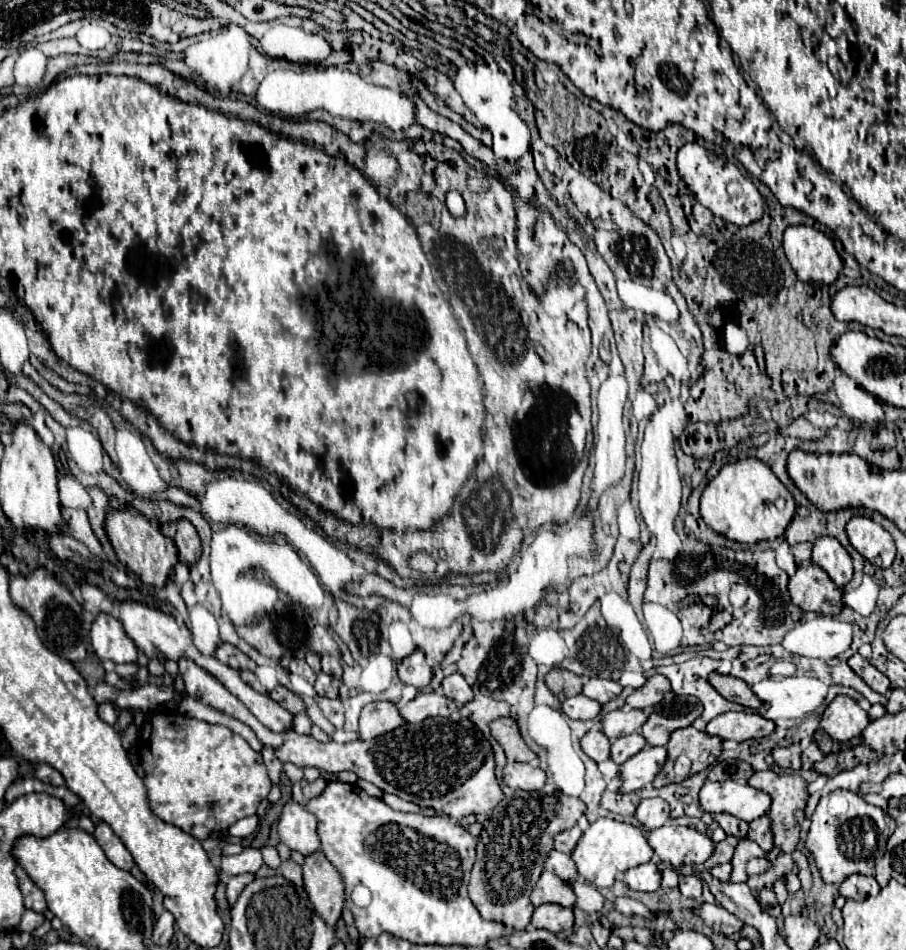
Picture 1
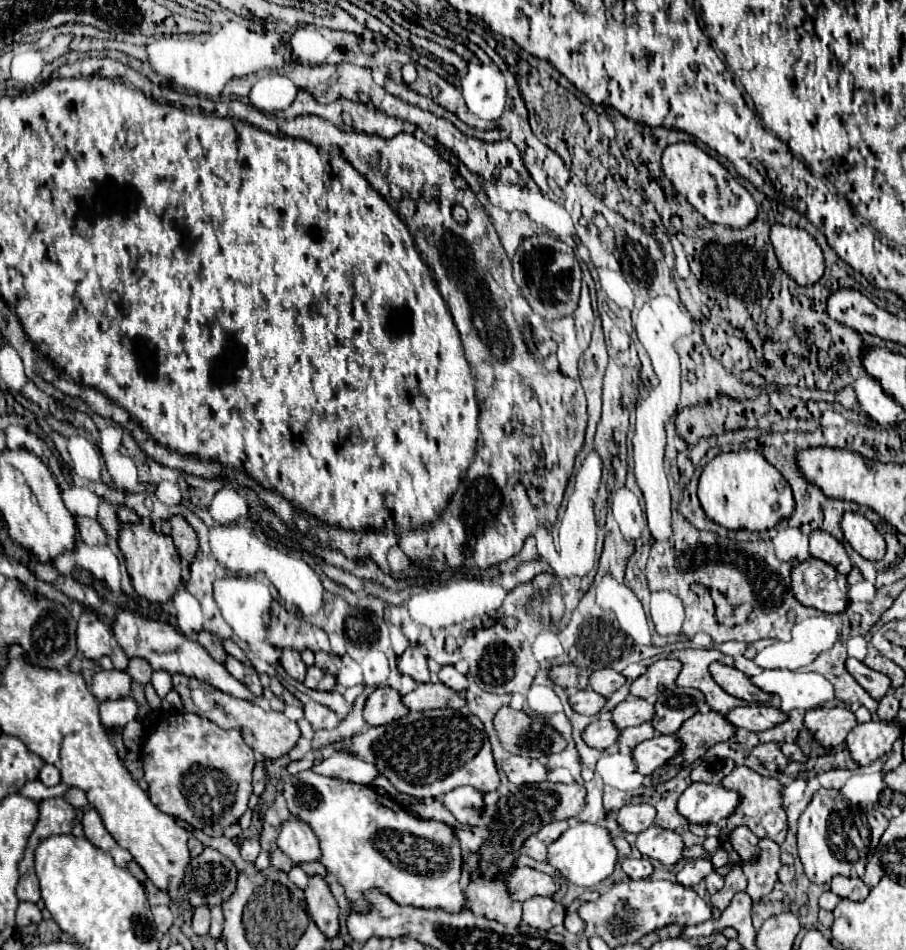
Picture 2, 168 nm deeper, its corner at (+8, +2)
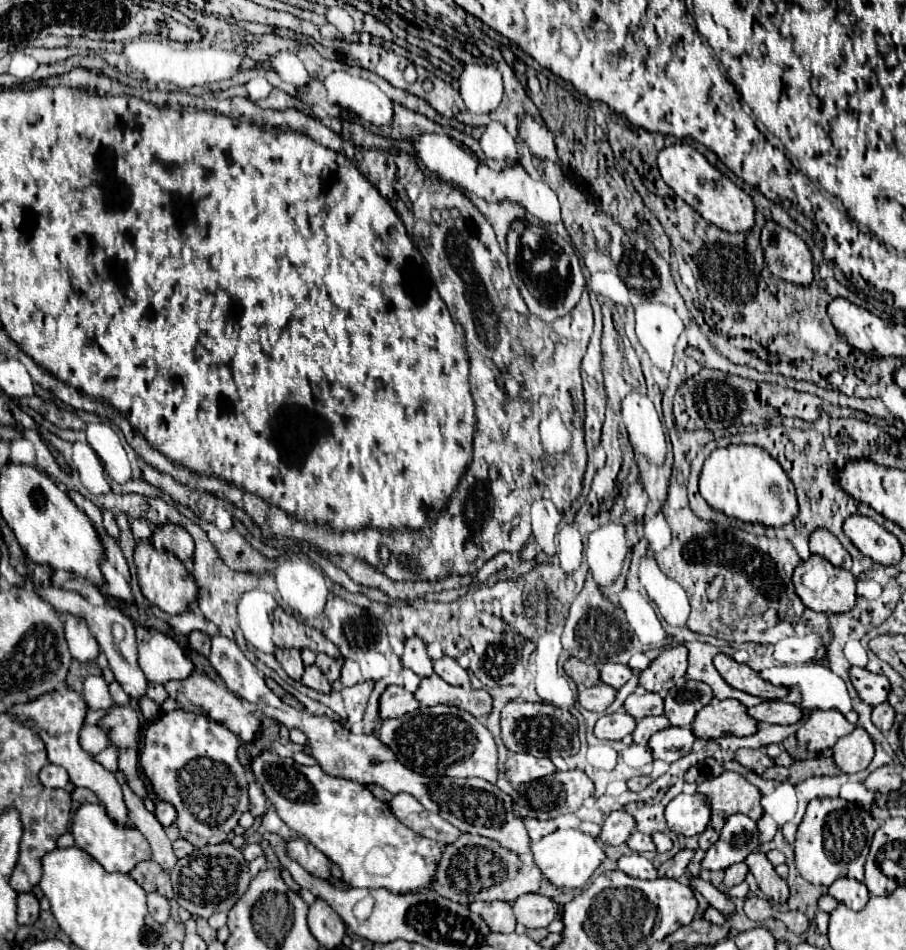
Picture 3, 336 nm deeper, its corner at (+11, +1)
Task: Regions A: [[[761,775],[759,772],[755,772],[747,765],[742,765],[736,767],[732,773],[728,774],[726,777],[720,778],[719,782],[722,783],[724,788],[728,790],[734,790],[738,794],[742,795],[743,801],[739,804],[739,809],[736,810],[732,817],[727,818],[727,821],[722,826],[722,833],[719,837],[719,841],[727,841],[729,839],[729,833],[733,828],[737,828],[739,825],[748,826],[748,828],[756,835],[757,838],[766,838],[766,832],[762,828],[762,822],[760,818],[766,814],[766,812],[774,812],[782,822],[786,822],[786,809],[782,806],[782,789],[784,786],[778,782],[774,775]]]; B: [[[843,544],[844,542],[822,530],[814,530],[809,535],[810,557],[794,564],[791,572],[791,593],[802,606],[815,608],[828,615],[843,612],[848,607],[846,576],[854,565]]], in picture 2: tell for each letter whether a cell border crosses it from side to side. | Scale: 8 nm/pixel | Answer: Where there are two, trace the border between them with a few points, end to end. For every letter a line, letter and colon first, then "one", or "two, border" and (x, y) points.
A: one
B: two, border (810, 557), (816, 557), (821, 561), (825, 561), (845, 576)

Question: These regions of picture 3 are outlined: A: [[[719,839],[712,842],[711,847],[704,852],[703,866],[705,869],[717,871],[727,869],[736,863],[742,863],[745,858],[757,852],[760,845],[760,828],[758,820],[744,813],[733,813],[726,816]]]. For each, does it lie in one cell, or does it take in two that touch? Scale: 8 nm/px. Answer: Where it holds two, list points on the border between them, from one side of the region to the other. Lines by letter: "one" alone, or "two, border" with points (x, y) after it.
A: one

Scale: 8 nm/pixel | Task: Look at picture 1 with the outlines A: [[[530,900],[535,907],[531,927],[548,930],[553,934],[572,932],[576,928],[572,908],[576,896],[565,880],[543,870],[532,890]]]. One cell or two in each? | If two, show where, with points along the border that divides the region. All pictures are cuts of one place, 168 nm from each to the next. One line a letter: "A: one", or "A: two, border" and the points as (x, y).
A: two, border (535, 907), (541, 903), (552, 902), (571, 909)

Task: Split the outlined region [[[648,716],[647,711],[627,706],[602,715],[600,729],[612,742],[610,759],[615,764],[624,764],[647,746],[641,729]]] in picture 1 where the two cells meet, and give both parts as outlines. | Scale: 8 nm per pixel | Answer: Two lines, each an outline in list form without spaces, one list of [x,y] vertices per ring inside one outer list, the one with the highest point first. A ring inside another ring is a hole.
[[[625,706],[603,714],[601,723],[599,723],[600,729],[613,742],[620,736],[641,733],[642,726],[648,716],[647,711]]]
[[[641,733],[620,736],[611,743],[610,759],[617,765],[624,764],[628,758],[635,756],[644,746],[647,746],[647,742]]]

